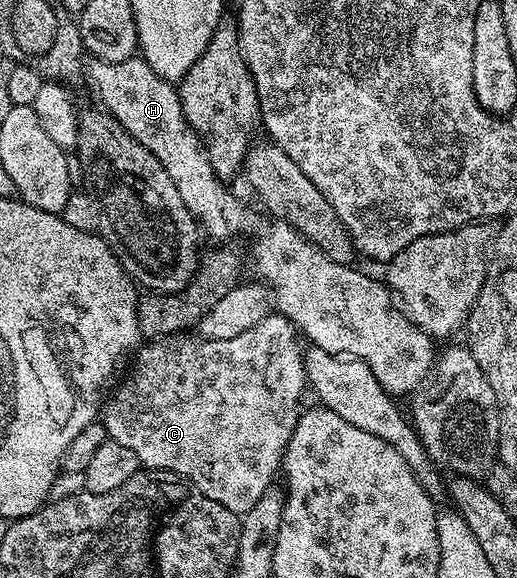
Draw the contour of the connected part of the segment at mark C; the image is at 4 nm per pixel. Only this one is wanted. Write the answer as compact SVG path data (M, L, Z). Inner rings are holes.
M278 312L268 313L266 318L253 324L253 328L245 328L241 336L232 336L229 340L209 338L200 340L195 336L187 337L191 336L166 336L140 345L129 366L131 375L127 379L124 377L104 401L101 407L101 421L103 427L107 429L108 438L117 440L117 444L125 444L125 448L137 452L140 467L148 470L168 470L174 474L180 474L192 486L196 486L202 494L209 496L209 500L217 500L217 504L225 504L229 512L242 516L245 512L249 512L249 508L253 508L253 504L257 504L257 500L261 500L261 496L265 496L267 489L276 481L275 474L277 478L283 465L283 453L293 436L293 428L301 413L299 401L303 398L303 390L308 389L307 369L303 359L305 346L295 325Z

